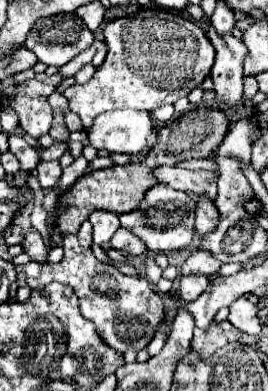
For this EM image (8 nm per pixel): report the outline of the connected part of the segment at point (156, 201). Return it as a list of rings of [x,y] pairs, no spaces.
[[[160,184],[156,188],[150,188],[140,204],[138,210],[122,214],[120,224],[124,228],[130,228],[140,240],[146,242],[150,252],[156,254],[166,254],[174,250],[182,250],[192,242],[194,236],[194,212],[196,212],[196,202],[180,190],[174,190],[166,184]]]

